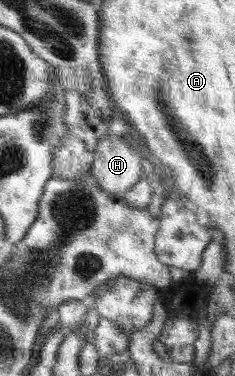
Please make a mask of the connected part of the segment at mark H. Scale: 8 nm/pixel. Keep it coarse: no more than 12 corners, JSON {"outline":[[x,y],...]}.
{"outline":[[106,133],[91,173],[100,190],[122,197],[142,175],[128,141]]}

